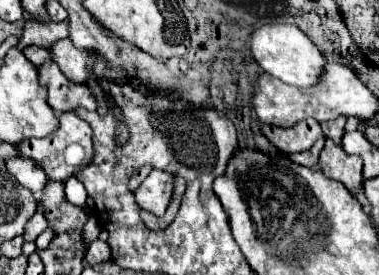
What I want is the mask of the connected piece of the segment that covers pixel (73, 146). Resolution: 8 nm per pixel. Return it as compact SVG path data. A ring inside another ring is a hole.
M61 113L59 121L61 121L61 125L59 125L57 133L53 133L49 137L43 137L43 139L23 141L19 145L19 153L25 155L25 157L35 159L43 167L43 171L49 179L67 181L67 177L75 175L79 169L89 165L89 161L93 157L93 141L91 141L93 133L91 133L89 123L79 119L75 113Z

